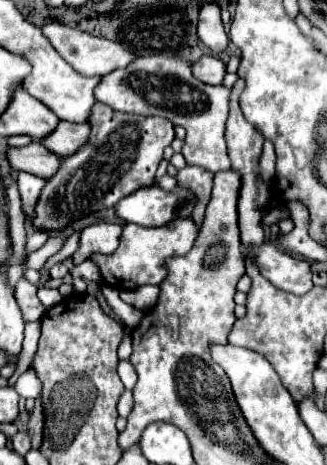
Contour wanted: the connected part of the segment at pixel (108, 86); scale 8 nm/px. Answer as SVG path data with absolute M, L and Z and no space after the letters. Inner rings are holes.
M141 57L135 59L131 65L123 69L115 69L107 75L101 77L101 83L95 87L95 99L113 111L121 113L135 113L135 115L163 115L169 119L173 125L181 125L187 129L185 137L185 147L183 147L183 157L191 165L201 165L203 169L209 169L211 173L225 171L229 169L231 161L227 157L227 147L225 147L225 121L227 121L227 111L229 111L229 89L225 87L211 87L201 81L197 81L191 75L191 65L187 61L181 61L173 57L173 61L153 61L153 57Z

